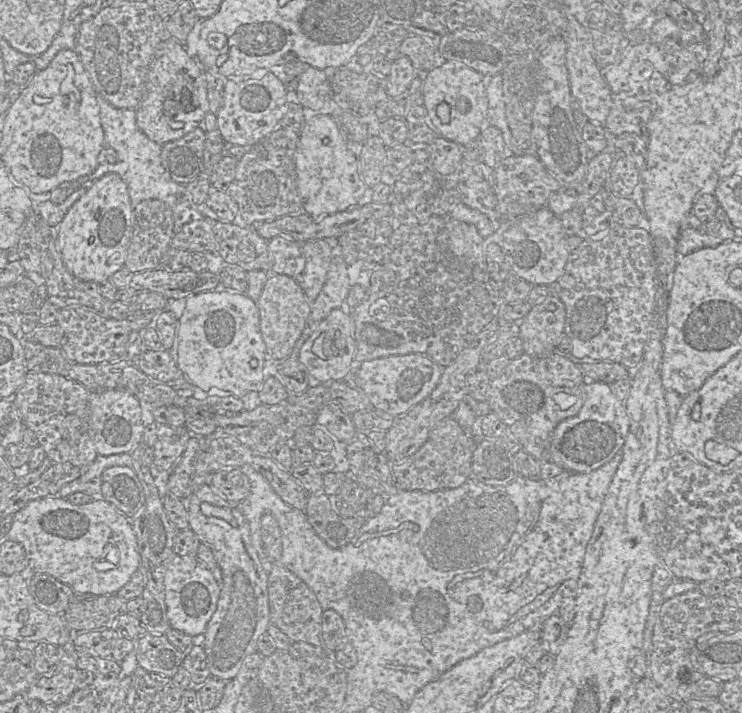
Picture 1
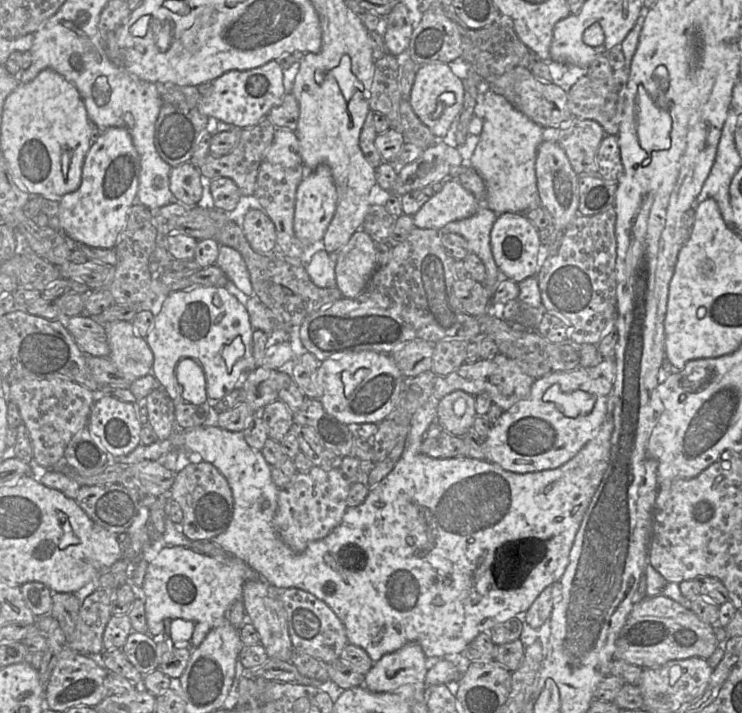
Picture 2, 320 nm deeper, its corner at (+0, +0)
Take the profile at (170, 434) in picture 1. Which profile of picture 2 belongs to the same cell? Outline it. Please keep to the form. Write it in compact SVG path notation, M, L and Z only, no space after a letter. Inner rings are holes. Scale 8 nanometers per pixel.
M163 388L156 389L145 397L148 423L157 441L169 439L175 432L175 407Z

